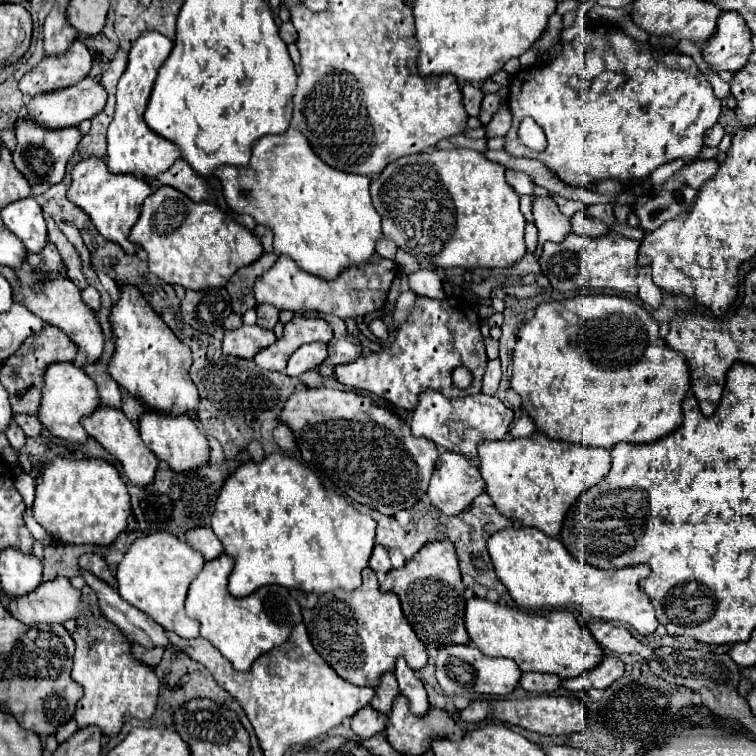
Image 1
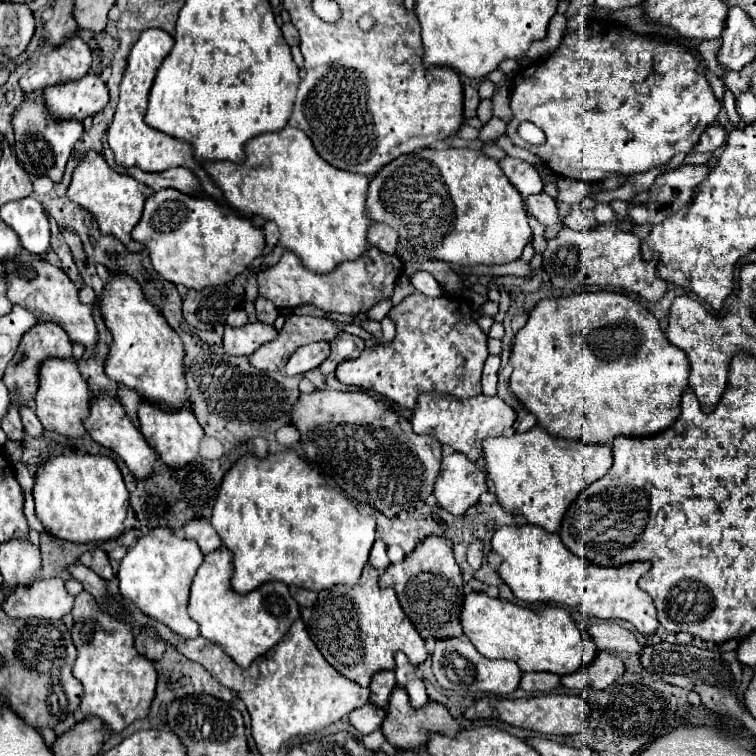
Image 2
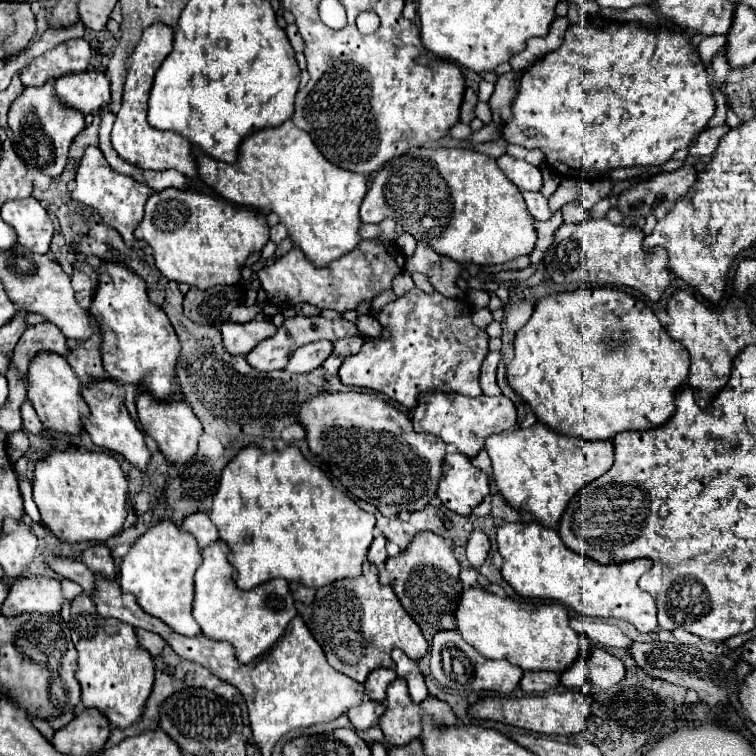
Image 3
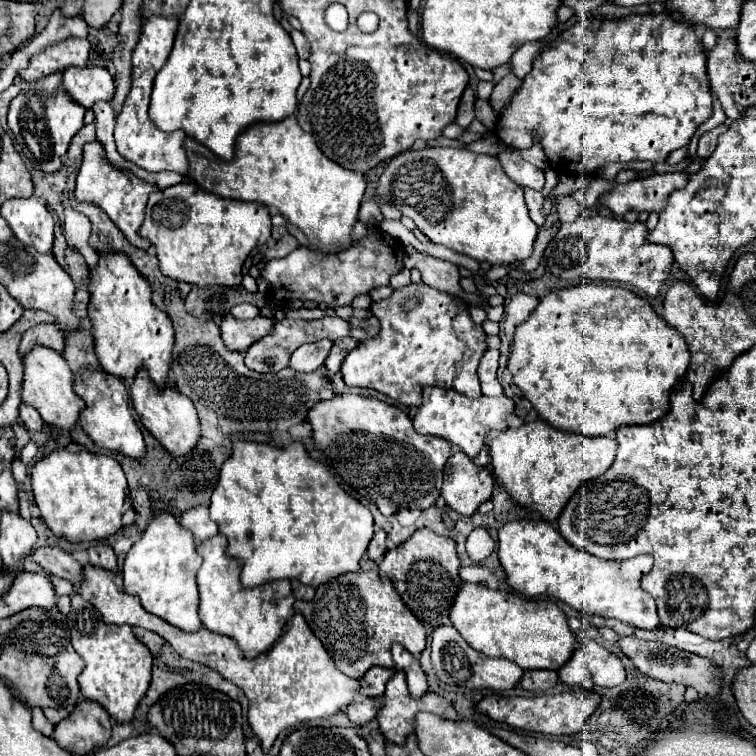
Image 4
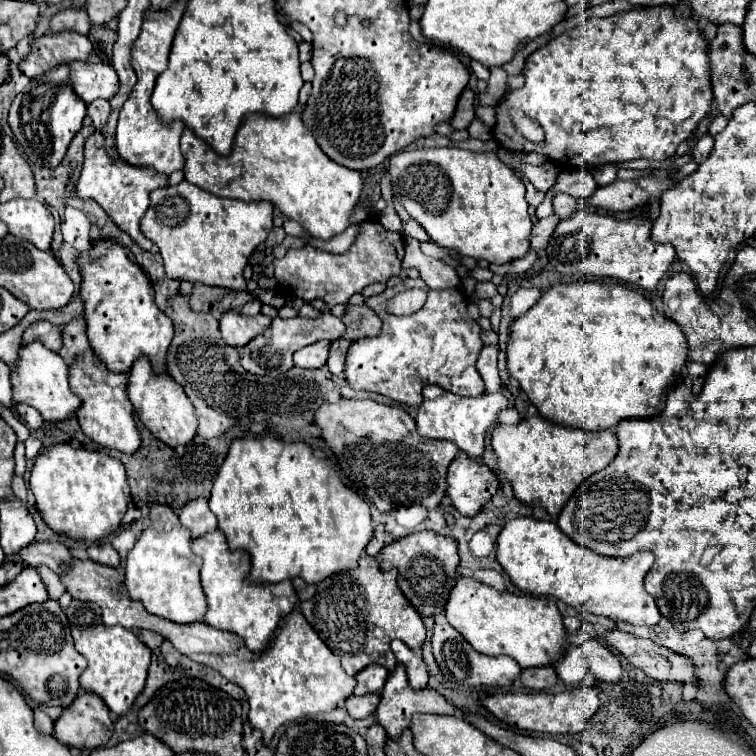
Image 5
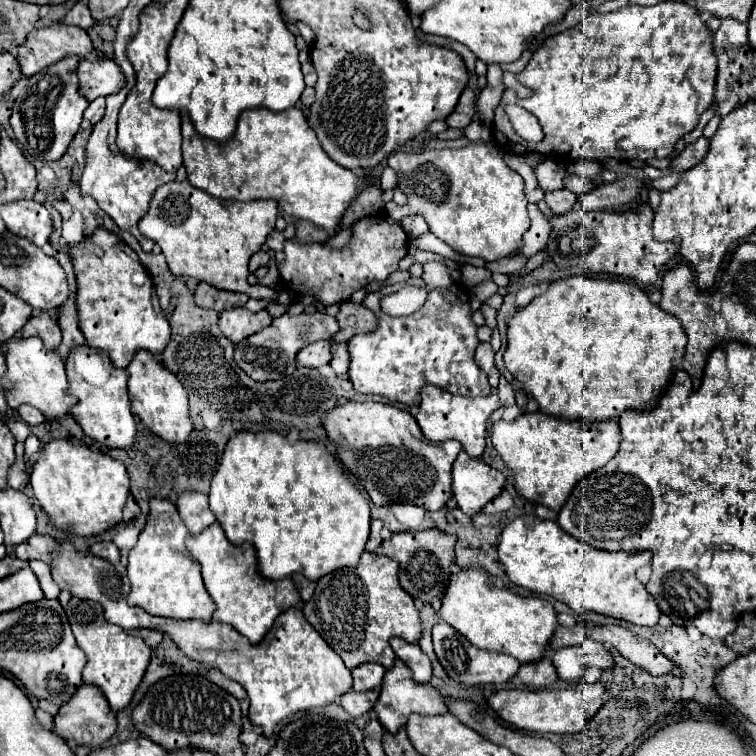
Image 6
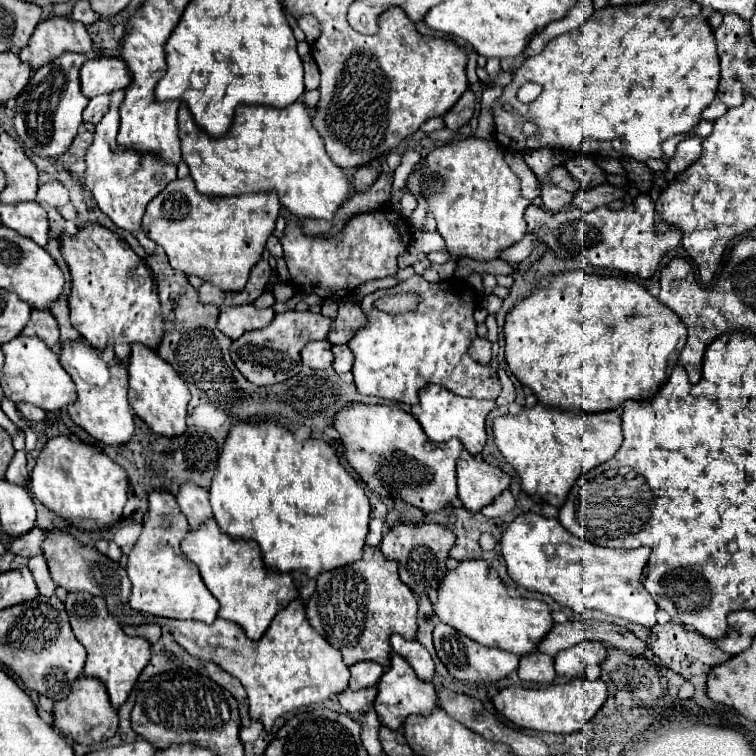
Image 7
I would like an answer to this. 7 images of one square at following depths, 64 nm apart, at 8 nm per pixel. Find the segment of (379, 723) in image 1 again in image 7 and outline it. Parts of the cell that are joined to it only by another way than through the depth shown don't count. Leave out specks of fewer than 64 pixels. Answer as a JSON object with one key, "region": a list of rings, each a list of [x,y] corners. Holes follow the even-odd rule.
{"region":[[[346,688],[344,692],[338,694],[338,702],[342,706],[344,712],[348,714],[364,714],[372,704],[374,704],[374,698],[376,698],[376,688],[362,688],[362,690],[350,690]]]}

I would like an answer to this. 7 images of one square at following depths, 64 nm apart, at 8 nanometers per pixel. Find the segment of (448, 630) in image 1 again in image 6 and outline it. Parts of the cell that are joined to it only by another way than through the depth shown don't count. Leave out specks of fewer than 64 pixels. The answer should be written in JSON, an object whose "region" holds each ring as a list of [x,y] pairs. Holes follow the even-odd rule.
{"region":[[[436,528],[420,530],[420,532],[394,532],[390,540],[384,540],[380,546],[380,554],[396,560],[400,564],[400,584],[402,588],[416,600],[418,608],[428,602],[434,610],[440,608],[442,594],[450,580],[450,564],[454,562],[454,544],[456,536],[446,534]]]}

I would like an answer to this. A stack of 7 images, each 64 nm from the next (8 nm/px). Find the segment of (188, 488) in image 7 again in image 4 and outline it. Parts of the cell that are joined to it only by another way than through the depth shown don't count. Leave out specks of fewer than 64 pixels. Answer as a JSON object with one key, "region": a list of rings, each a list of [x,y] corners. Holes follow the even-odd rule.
{"region":[[[208,506],[190,508],[188,512],[184,512],[184,516],[180,516],[180,524],[194,534],[196,544],[200,544],[200,542],[208,540],[210,536],[218,534],[216,522],[208,516]]]}

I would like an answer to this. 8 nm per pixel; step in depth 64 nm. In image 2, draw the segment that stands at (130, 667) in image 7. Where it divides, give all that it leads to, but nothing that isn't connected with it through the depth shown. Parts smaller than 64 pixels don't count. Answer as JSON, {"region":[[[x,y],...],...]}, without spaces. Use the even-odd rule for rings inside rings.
{"region":[[[80,592],[76,596],[72,616],[72,642],[78,650],[72,672],[84,686],[80,702],[82,718],[98,716],[112,732],[120,732],[150,712],[150,702],[154,700],[156,690],[156,668],[152,660],[136,652],[132,628],[102,612],[92,594]]]}

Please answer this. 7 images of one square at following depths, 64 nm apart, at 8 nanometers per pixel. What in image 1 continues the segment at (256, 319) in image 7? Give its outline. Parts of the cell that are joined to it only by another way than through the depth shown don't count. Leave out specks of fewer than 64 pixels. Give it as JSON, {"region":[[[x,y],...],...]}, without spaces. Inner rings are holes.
{"region":[[[258,324],[254,326],[240,326],[238,330],[226,330],[222,340],[222,352],[228,356],[238,358],[252,358],[262,348],[276,342],[276,336],[272,330],[262,328]]]}

